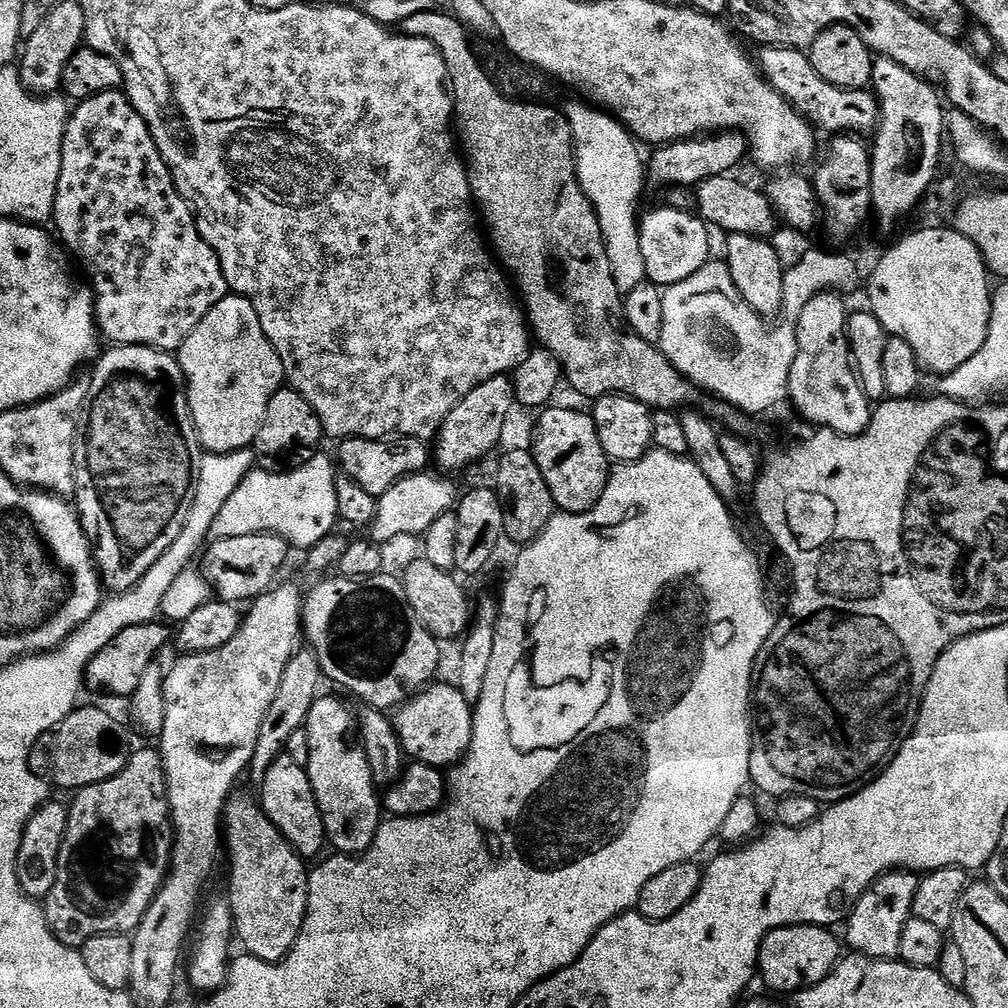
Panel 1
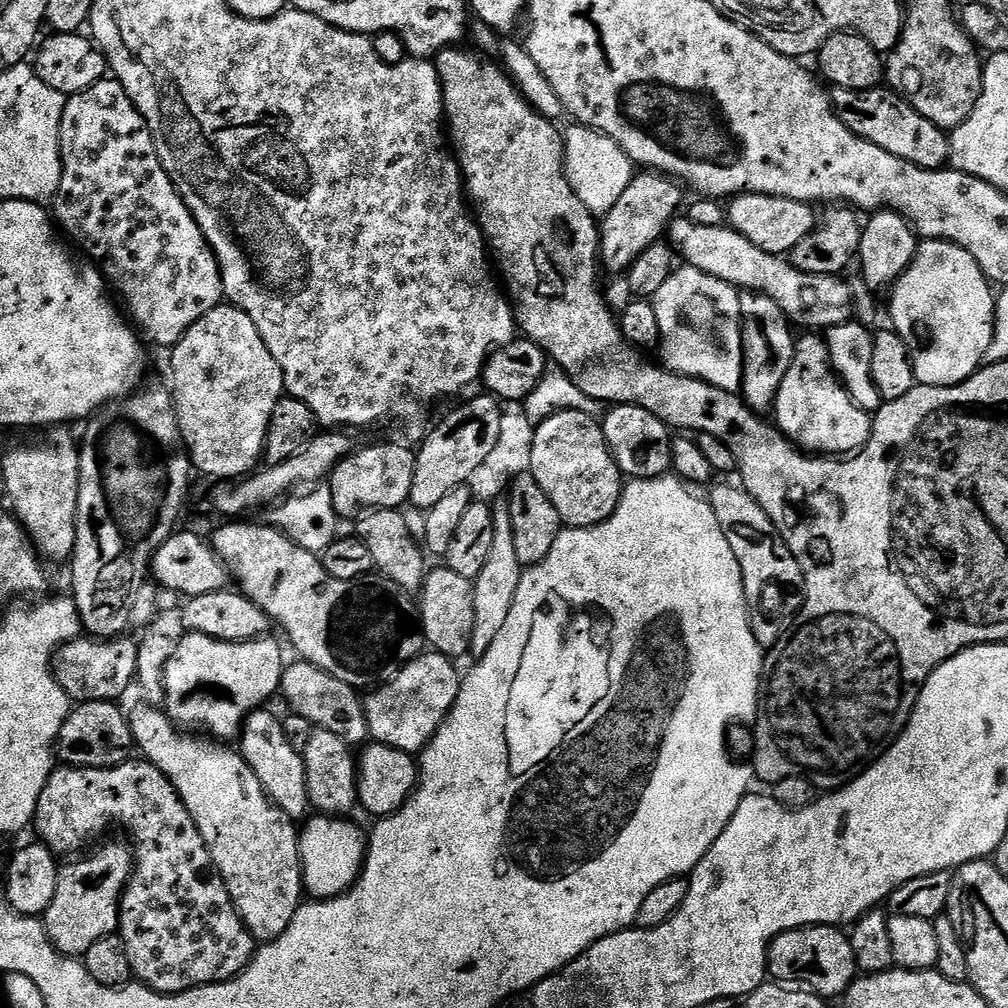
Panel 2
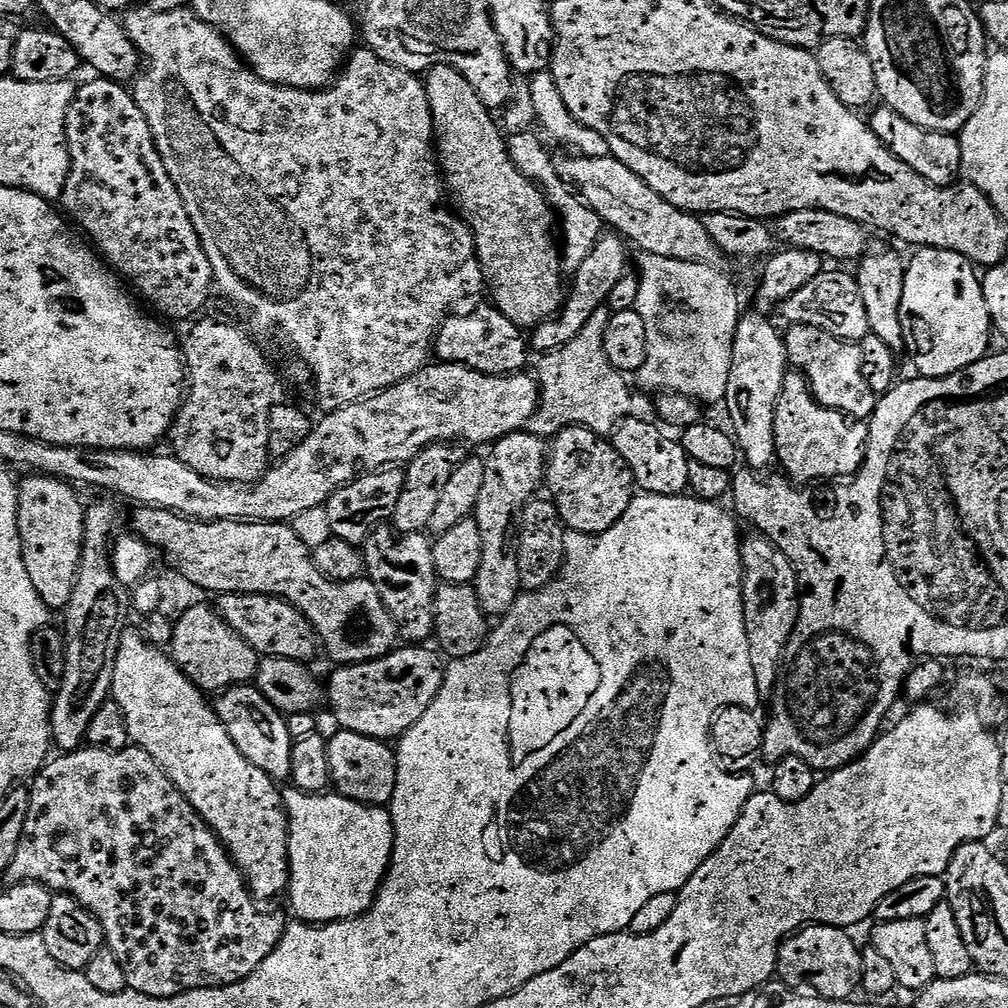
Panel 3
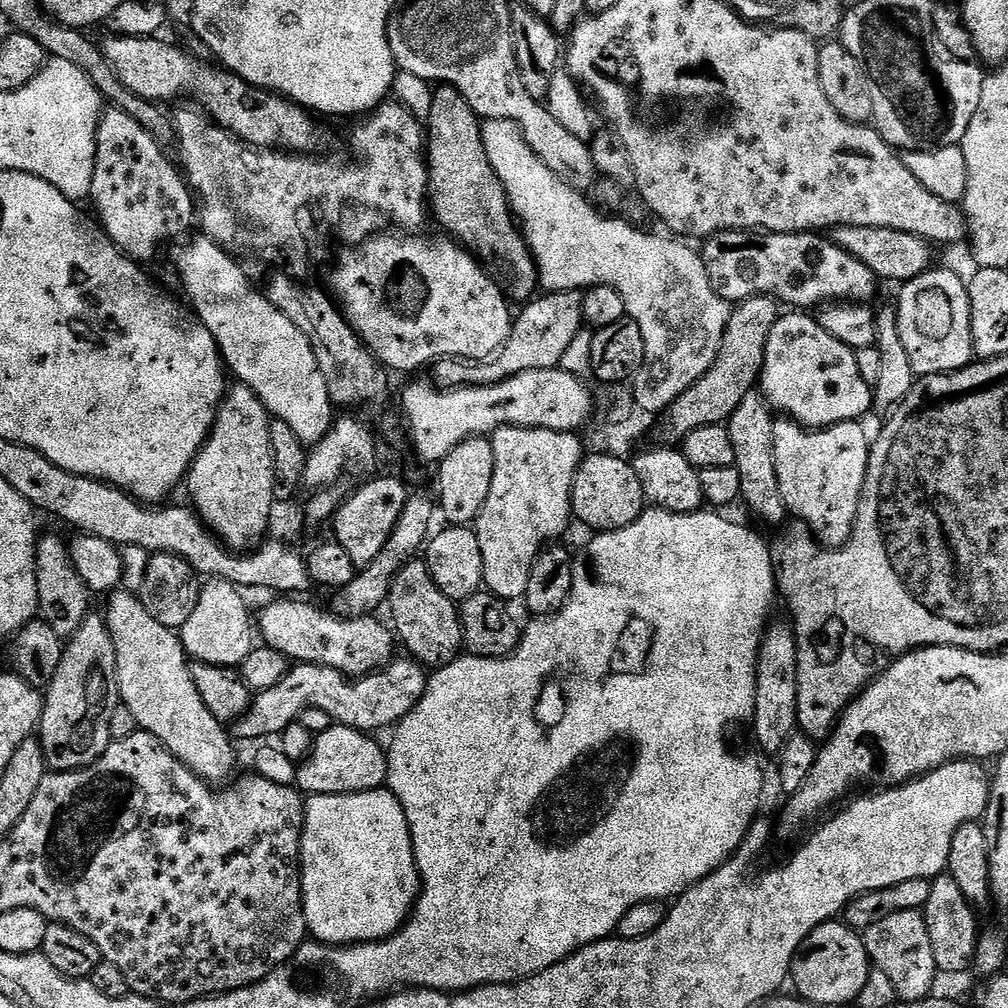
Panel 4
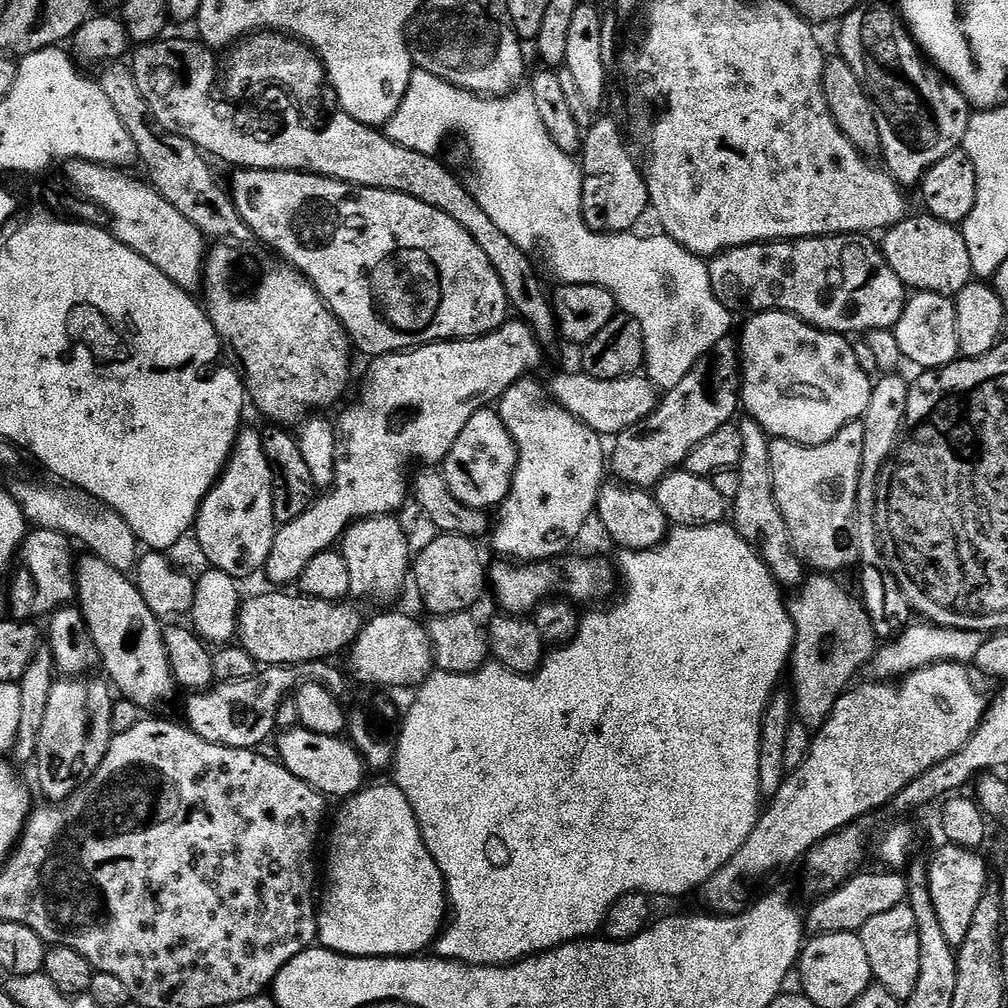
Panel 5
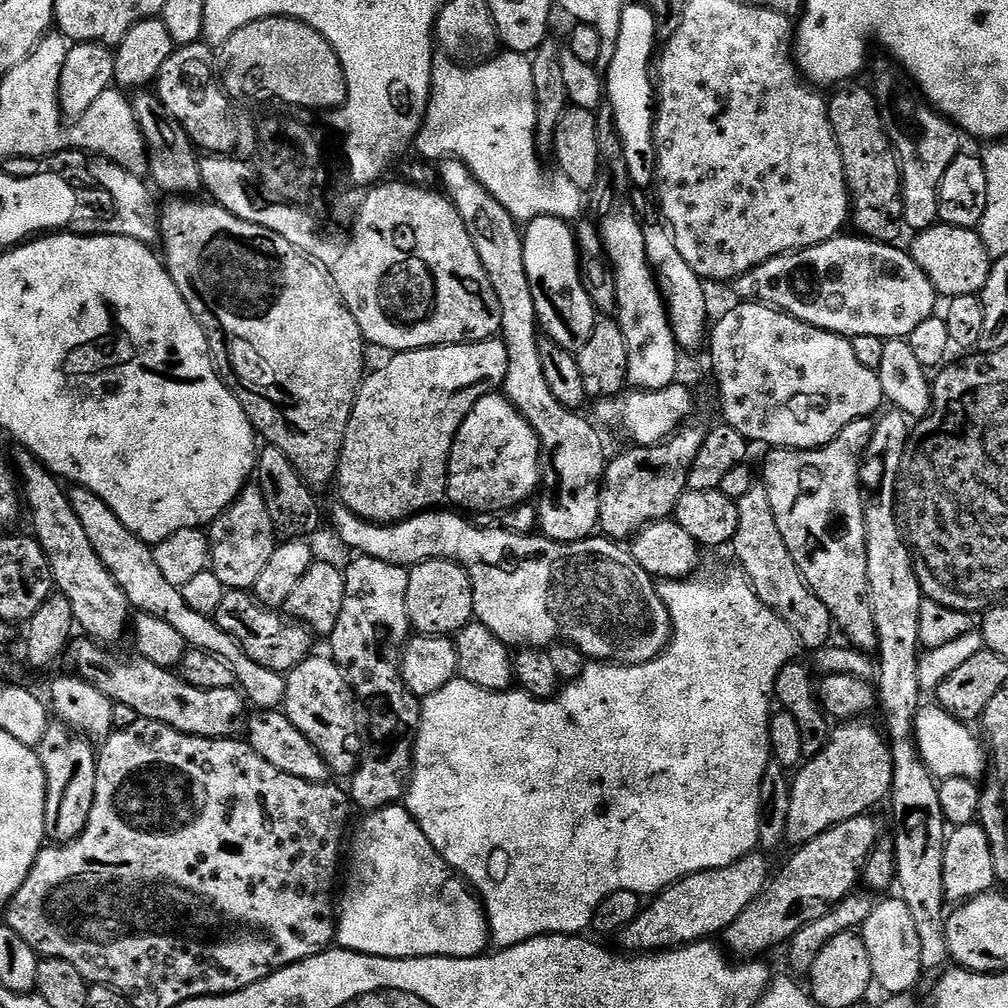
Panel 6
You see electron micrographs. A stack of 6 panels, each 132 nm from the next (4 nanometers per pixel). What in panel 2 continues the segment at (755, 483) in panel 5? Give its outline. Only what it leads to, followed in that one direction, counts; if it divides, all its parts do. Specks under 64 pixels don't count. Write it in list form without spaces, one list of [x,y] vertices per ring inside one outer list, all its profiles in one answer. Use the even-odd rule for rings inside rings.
[[[741,291],[739,298],[740,329],[742,330],[742,346],[744,347],[744,383],[742,385],[742,395],[747,404],[755,412],[764,414],[767,413],[767,408],[769,411],[775,405],[776,395],[782,386],[782,378],[786,378],[786,370],[790,370],[790,362],[794,362],[797,337],[795,335],[792,336],[792,331],[794,331],[793,325],[782,310],[782,306],[778,306],[778,302],[774,302],[774,298],[766,298],[760,292],[746,291]]]

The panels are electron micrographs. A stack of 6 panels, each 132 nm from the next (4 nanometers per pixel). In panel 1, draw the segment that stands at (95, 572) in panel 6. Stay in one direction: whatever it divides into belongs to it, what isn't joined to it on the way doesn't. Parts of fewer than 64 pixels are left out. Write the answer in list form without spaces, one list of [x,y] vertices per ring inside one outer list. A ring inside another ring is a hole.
[[[233,795],[224,807],[222,836],[232,869],[226,899],[232,911],[235,939],[247,955],[276,964],[292,953],[308,909],[308,873],[305,857],[292,849],[255,799]]]

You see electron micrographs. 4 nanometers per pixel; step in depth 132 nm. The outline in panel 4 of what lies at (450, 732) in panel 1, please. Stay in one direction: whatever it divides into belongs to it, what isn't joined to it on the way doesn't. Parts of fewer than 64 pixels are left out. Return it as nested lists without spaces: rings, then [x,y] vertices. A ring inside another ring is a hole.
[[[411,658],[400,659],[393,659],[387,668],[359,678],[343,676],[330,666],[293,663],[282,682],[259,693],[248,711],[236,721],[235,739],[264,742],[267,741],[264,740],[267,736],[279,738],[291,724],[299,721],[300,715],[308,708],[326,710],[326,714],[330,714],[335,723],[344,724],[347,728],[357,728],[360,732],[376,734],[379,728],[391,729],[402,718],[406,718],[406,714],[410,714],[414,706],[418,706],[430,679],[423,664]]]

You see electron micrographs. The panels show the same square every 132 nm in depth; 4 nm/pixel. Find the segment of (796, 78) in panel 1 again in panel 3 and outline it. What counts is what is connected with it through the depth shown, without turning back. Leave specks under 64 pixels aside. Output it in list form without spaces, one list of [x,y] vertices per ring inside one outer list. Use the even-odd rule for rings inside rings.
[[[880,106],[873,116],[870,116],[870,127],[875,136],[891,150],[894,155],[906,162],[914,174],[926,178],[935,188],[953,187],[962,176],[962,146],[959,135],[951,132],[930,132],[906,122],[900,114],[887,106]]]

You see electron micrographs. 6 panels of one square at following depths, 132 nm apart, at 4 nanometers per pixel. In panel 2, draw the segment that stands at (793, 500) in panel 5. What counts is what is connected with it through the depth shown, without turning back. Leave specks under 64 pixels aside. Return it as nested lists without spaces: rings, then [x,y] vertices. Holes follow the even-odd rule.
[[[804,334],[797,339],[794,362],[790,362],[790,370],[786,370],[786,378],[782,378],[782,386],[776,395],[775,412],[774,423],[782,435],[809,454],[827,454],[836,458],[841,454],[855,453],[864,447],[872,433],[872,416],[853,402],[852,395],[833,372],[828,362],[828,348],[820,334]]]

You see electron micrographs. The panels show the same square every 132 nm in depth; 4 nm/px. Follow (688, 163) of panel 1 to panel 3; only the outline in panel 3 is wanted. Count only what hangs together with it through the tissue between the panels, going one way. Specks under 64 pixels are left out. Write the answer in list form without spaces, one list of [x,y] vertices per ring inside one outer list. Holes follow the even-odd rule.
[[[619,234],[601,235],[600,241],[596,243],[594,251],[588,255],[586,262],[582,262],[579,268],[575,269],[576,289],[573,292],[571,289],[567,293],[563,308],[552,319],[539,324],[531,333],[530,344],[535,351],[537,348],[537,353],[557,352],[559,348],[569,344],[578,334],[578,330],[582,330],[582,326],[590,322],[594,310],[607,305],[610,290],[614,290],[614,286],[618,286],[618,282],[622,282],[622,278],[629,271],[628,251],[630,248],[623,236]]]

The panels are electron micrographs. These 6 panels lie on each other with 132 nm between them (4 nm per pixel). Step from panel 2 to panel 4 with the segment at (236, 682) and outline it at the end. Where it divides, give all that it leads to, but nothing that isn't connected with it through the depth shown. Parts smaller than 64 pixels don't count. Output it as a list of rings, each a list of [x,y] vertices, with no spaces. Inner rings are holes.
[[[212,578],[201,587],[194,614],[178,630],[184,650],[193,661],[219,668],[236,668],[251,654],[254,647],[254,616],[248,613],[244,596],[241,589],[225,580]]]

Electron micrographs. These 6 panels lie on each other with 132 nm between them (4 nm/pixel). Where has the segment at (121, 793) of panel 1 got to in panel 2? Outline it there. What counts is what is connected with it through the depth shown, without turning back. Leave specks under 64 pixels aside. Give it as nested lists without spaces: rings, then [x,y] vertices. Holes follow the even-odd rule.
[[[124,844],[93,847],[89,856],[81,855],[76,858],[81,860],[73,859],[68,862],[73,864],[65,863],[61,867],[54,886],[54,902],[50,902],[42,917],[48,940],[61,956],[83,958],[94,942],[119,929],[120,899],[124,897],[134,867],[133,849]]]

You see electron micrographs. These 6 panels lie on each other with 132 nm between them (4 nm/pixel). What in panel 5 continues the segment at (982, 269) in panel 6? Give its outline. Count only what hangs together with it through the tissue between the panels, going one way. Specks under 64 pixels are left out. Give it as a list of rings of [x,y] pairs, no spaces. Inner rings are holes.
[[[927,214],[912,215],[905,215],[903,220],[883,233],[882,251],[886,262],[890,262],[890,270],[898,274],[905,289],[955,298],[974,280],[966,238],[955,224],[947,224]]]

